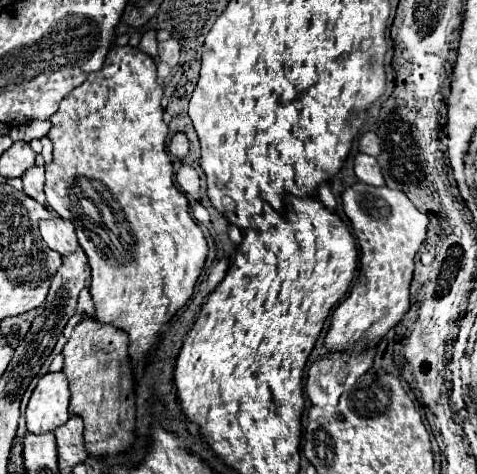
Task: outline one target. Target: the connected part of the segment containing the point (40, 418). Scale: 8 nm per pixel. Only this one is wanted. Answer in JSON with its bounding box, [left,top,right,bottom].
[25,373,69,435]

